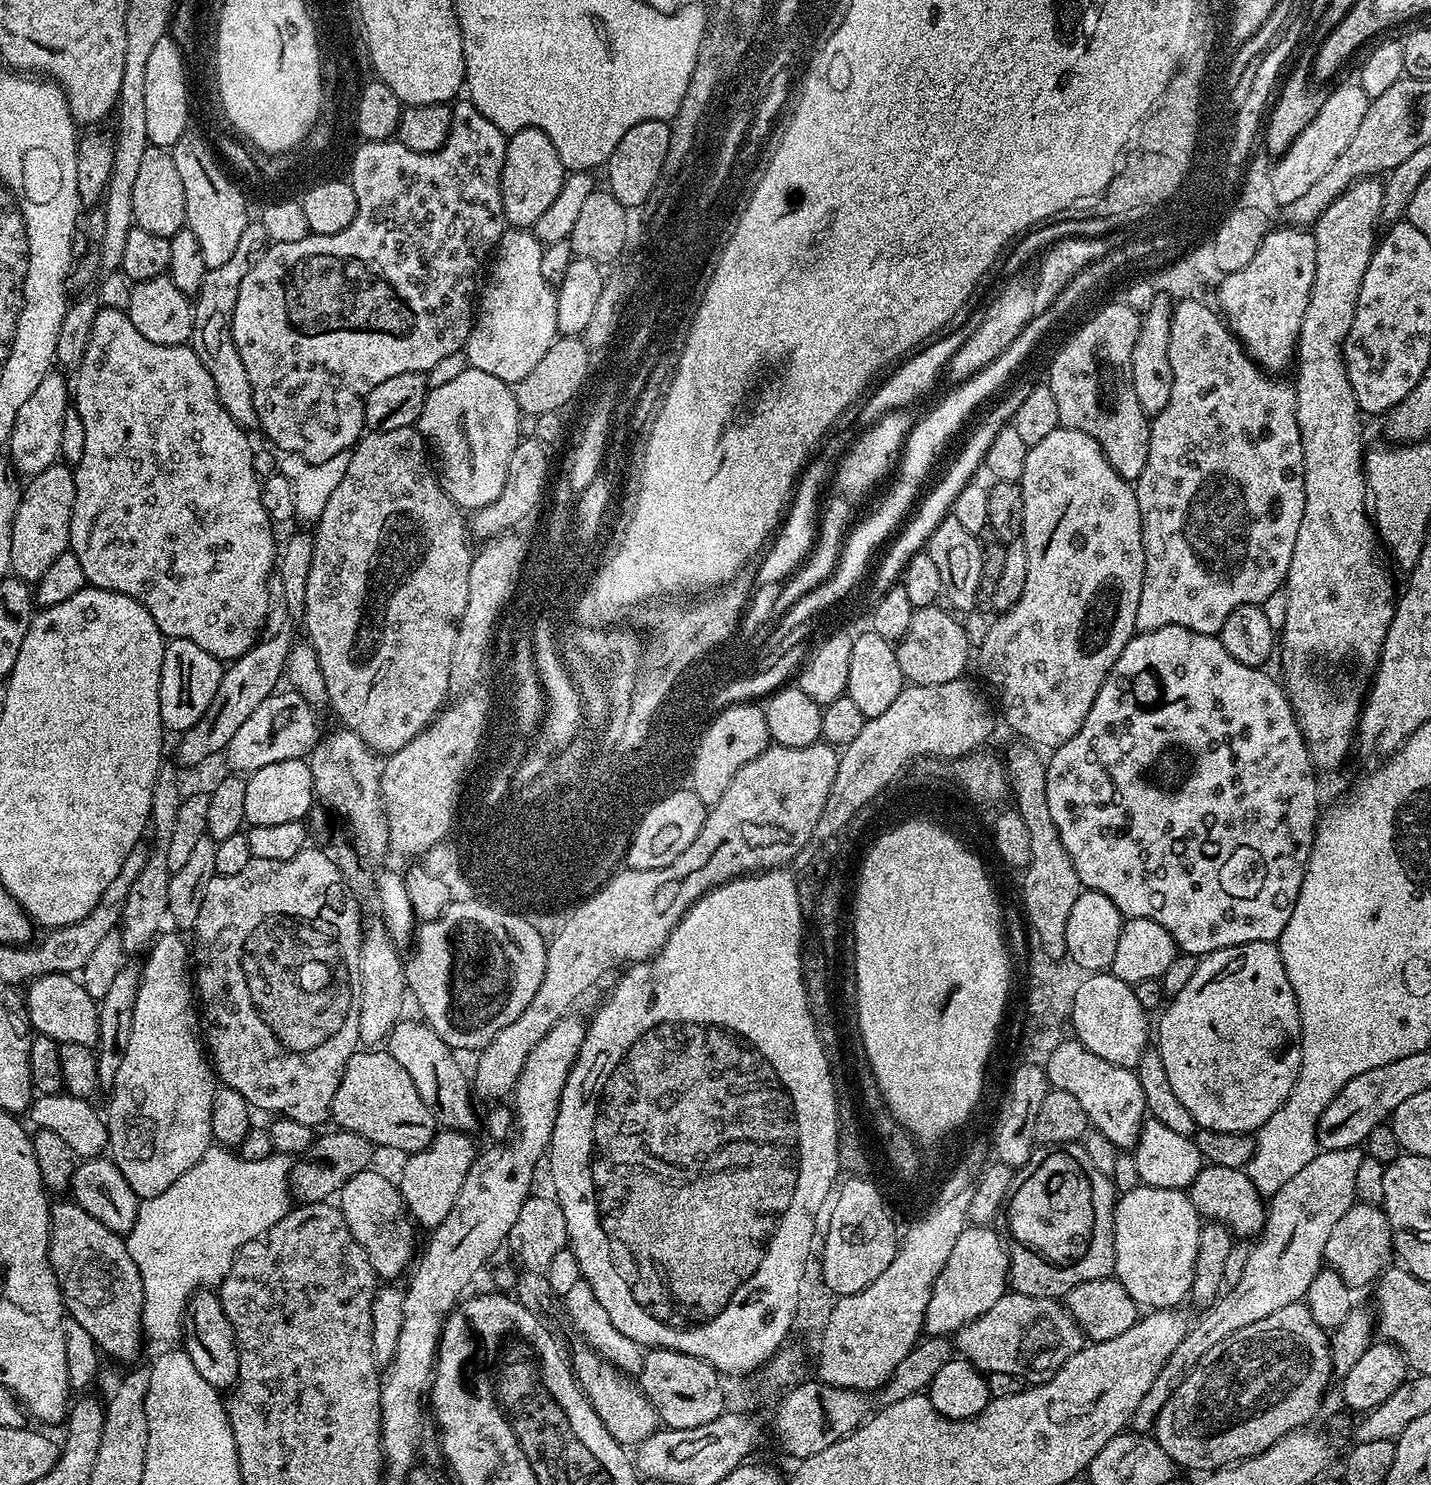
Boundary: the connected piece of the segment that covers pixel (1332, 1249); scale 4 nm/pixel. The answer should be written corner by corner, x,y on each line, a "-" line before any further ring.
1355,1203
1342,1214
1342,1219
1334,1226
1329,1240
1326,1241
1324,1259
1327,1267
1332,1268
1345,1280
1352,1290
1364,1288
1380,1279
1380,1273
1389,1267
1393,1259
1392,1231
1383,1207
1374,1204

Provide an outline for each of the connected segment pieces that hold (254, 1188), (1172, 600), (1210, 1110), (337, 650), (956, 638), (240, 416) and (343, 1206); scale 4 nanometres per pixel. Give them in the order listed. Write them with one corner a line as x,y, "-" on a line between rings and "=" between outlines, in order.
213,1146
206,1150
206,1154
202,1154
202,1158
194,1166
190,1166
190,1170
186,1170
186,1174
182,1174
182,1178
178,1178
162,1194
157,1197
140,1200
140,1209
138,1210
138,1218
134,1222
134,1226
126,1234
126,1243
130,1256
138,1266
138,1272
142,1276
142,1310
141,1310
141,1326
143,1335
150,1341
157,1340
158,1343
164,1344
160,1346
172,1346
172,1344
181,1339
184,1334
184,1311
188,1305
188,1300
198,1291
215,1289
225,1278
226,1274
230,1274
230,1266
234,1262
236,1252
242,1246
246,1246
246,1242
250,1242
254,1238
258,1238
258,1234
262,1234
266,1230
270,1230
270,1226
274,1226
274,1222
278,1222
288,1211
290,1211
290,1193
289,1193
289,1172
293,1168
293,1161
287,1155
273,1154
262,1158
258,1162
251,1164
245,1160
241,1160
239,1155
232,1156
225,1147
=
1191,298
1181,299
1179,303
1172,309
1172,321
1170,322
1170,366
1172,367
1172,385
1170,386
1170,402
1166,402
1166,406
1157,416
1151,417
1150,427
1148,429
1148,457
1146,458
1146,466
1142,470
1140,477
1134,481
1136,497
1138,498
1138,510
1142,518
1142,526
1144,527
1144,585
1142,586
1142,598
1138,598
1138,618
1136,619
1136,627
1140,632
1153,632
1167,624
1177,624
1178,626
1186,626
1190,630
1194,630
1198,634
1206,634
1214,636
1222,630
1222,622
1226,622
1226,618
1230,618
1230,614
1234,614
1234,610
1238,610
1238,606
1243,604
1259,604
1263,605
1266,598
1270,598
1270,594
1281,591
1285,587
1288,579
1288,571
1290,570
1290,558
1294,556
1294,541
1298,538
1298,525
1302,523
1302,514
1306,506
1306,496
1304,494
1304,459
1302,458
1302,434
1298,430
1298,418
1296,417
1296,389
1291,383
1288,384
1284,378
1277,378
1275,375
1269,374
1260,365
1255,364
1252,357
1248,355
1244,346
1232,335
1231,331
1226,327
1225,321
1221,319
1215,311
1211,312
1202,302
1203,299
=
1273,941
1246,942
1208,953
1197,963
1190,982
1167,1001
1158,1019
1158,1047
1170,1086
1201,1129
1252,1134
1286,1102
1300,1073
1300,1015
1294,986
1286,978
1279,947
=
419,427
368,432
361,435
351,453
350,466
346,466
346,478
338,482
334,494
330,494
330,502
326,502
326,510
322,510
320,519
314,524
314,554
310,578
306,578
306,602
302,623
308,627
307,639
316,652
322,678
326,678
328,704
340,715
340,720
344,723
341,725
364,740
373,752
391,754
402,750
402,746
406,746
422,729
427,728
449,699
450,654
454,651
456,624
462,618
462,610
466,610
466,590
470,582
470,566
474,552
473,549
468,549
470,528
466,523
465,513
446,495
444,485
440,483
433,465
432,468
428,465
430,452
=
940,607
917,608
910,630
906,630
904,637
895,645
898,666
902,666
902,674
909,685
936,686
938,683
954,682
961,679
968,668
968,632
947,607
=
249,222
246,230
242,230
242,238
234,249
234,254
223,266
209,268
202,278
202,286
194,297
192,310
192,339
190,346
202,358
202,366
214,378
214,390
218,390
218,398
222,406
238,422
241,428
248,430
256,424
254,398
250,390
250,378
246,378
246,366
242,366
242,358
236,349
232,323
234,322
234,306
238,306
238,290
242,290
242,278
258,266
262,254
270,247
266,234
266,226
258,222
=
372,1171
354,1174
341,1186
338,1207
346,1218
346,1226
350,1226
350,1234
354,1234
358,1246
366,1250
366,1258
370,1258
370,1266
374,1266
377,1277
381,1281
392,1282
396,1280
395,1276
403,1274
404,1267
406,1272
413,1263
417,1251
416,1236
412,1233
414,1224
405,1208
399,1187
393,1181
391,1184
382,1173

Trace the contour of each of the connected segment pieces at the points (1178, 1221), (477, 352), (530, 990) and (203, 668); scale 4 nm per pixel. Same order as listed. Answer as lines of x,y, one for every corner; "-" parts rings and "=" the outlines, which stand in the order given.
1139,1186
1117,1199
1116,1214
1112,1218
1116,1251
1114,1276
1141,1309
1175,1309
1184,1299
1189,1299
1201,1223
1202,1217
1187,1191
=
509,227
505,231
494,249
492,273
488,276
488,285
485,288
483,285
472,332
468,336
466,353
469,365
486,374
494,374
494,378
506,381
509,386
514,386
522,378
526,378
526,374
530,374
530,370
538,366
542,354
546,354
546,350
550,350
550,346
558,339
556,288
549,280
542,278
543,253
544,245
530,230
=
473,898
468,901
452,900
442,915
423,921
415,929
412,957
409,960
407,957
404,964
406,988
420,1007
423,1023
428,1024
449,1048
465,1048
472,1053
484,1049
494,1034
510,1026
510,1022
530,1006
530,998
538,994
538,986
542,986
542,974
546,970
548,945
545,933
528,920
531,919
527,915
501,908
495,902
487,904
=
169,639
165,643
160,679
160,713
169,733
181,734
187,731
206,714
224,671
221,661
206,654
202,646
194,646
194,642

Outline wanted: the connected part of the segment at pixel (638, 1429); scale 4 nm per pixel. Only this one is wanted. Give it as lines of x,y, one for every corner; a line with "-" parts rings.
580,1346
570,1356
570,1367
576,1383
584,1392
584,1397
591,1402
593,1410
602,1418
602,1426
610,1430
610,1434
620,1444
637,1446
644,1439
650,1438
658,1429
658,1413
656,1407
644,1397
635,1383
632,1384
627,1375
606,1363
596,1352
587,1346

